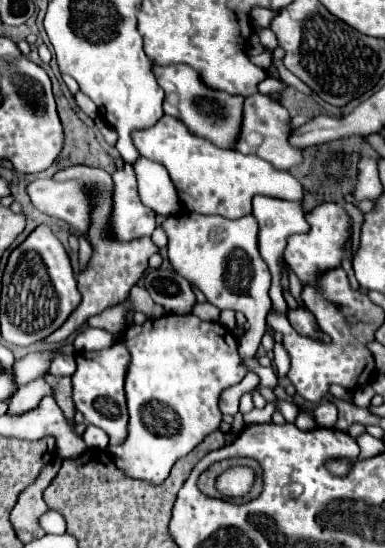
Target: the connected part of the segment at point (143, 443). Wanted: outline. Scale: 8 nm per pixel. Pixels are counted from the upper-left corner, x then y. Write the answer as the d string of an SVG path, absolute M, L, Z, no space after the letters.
M165 314L161 318L155 318L155 320L145 320L143 324L129 324L125 334L123 334L123 344L129 348L131 352L131 362L129 362L129 368L127 368L127 376L125 376L125 394L127 394L127 408L129 408L129 436L117 444L117 446L109 446L107 450L113 454L113 462L115 466L129 478L141 478L141 480L149 480L153 484L159 484L161 480L165 480L165 476L169 476L169 470L171 466L181 458L181 456L187 456L209 432L217 430L219 424L221 424L221 412L219 412L219 394L221 390L237 384L243 380L243 376L247 374L245 366L241 364L241 358L239 358L239 352L237 352L237 346L235 346L235 336L225 328L221 326L219 322L205 322L193 314L189 316L181 316L181 314Z

